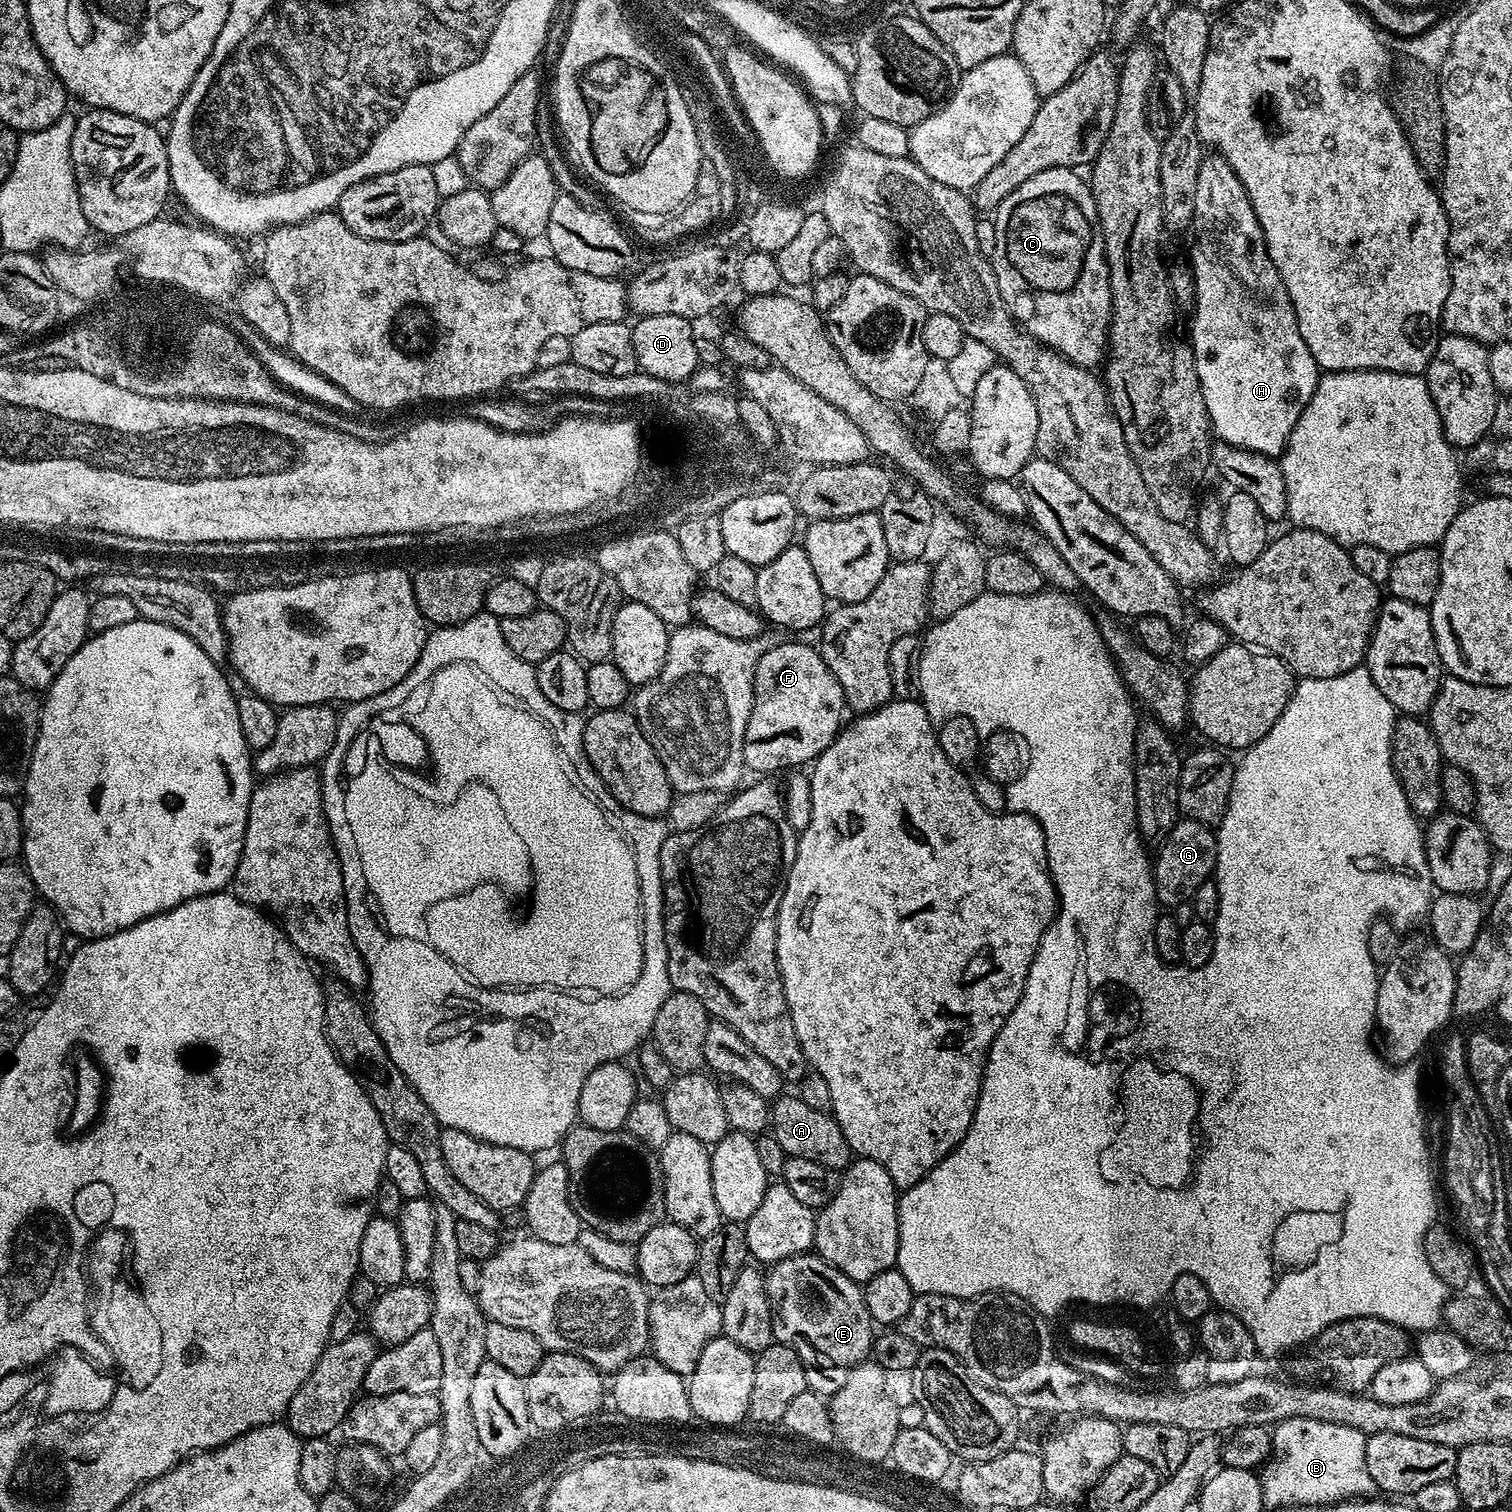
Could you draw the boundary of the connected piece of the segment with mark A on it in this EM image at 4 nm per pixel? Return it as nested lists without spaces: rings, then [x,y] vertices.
[[[781,1094],[771,1101],[770,1134],[778,1138],[778,1146],[782,1146],[788,1157],[810,1158],[814,1162],[822,1162],[822,1166],[837,1170],[847,1168],[854,1159],[852,1147],[846,1142],[846,1134],[842,1134],[835,1116],[814,1110],[814,1106],[806,1106],[798,1094]]]

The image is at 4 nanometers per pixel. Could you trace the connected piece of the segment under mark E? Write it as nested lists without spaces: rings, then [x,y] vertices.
[[[815,1254],[791,1256],[771,1265],[767,1269],[764,1285],[772,1311],[772,1335],[775,1343],[790,1346],[794,1354],[804,1363],[808,1387],[813,1392],[831,1394],[837,1392],[846,1382],[848,1372],[857,1364],[869,1359],[874,1339],[874,1321],[866,1310],[861,1285],[848,1276],[843,1276],[834,1266],[830,1266]]]

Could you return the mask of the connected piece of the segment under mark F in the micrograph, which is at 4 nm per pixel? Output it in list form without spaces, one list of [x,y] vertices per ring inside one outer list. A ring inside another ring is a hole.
[[[785,642],[766,650],[756,667],[750,691],[752,713],[750,722],[746,722],[744,739],[744,767],[749,773],[776,774],[772,772],[779,768],[792,768],[795,764],[804,763],[807,765],[825,752],[842,731],[845,723],[844,712],[846,713],[842,686],[838,686],[838,678],[834,678],[834,674],[813,645],[811,648],[808,644]]]

